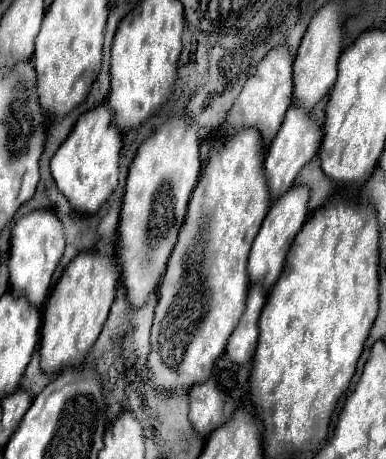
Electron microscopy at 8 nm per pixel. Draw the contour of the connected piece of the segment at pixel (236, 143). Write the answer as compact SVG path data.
M237 130L233 138L225 138L221 146L209 150L205 168L191 194L177 244L167 262L167 272L159 284L159 302L151 328L151 354L147 360L149 380L159 390L189 390L195 382L205 382L213 362L225 350L231 332L245 312L245 298L249 290L247 254L271 206L263 174L263 160L261 134L257 134L257 130Z

